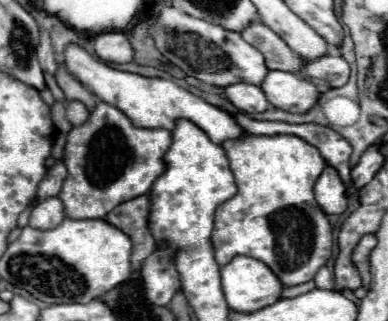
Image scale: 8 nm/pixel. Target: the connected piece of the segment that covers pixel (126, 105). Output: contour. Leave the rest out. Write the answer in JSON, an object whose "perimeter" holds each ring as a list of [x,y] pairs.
{"perimeter":[[[78,44],[66,46],[64,66],[66,66],[66,72],[70,72],[78,82],[82,82],[96,98],[100,98],[102,102],[108,102],[108,104],[116,106],[118,110],[122,110],[132,120],[132,124],[138,128],[172,130],[174,122],[178,118],[186,118],[186,120],[192,120],[198,128],[202,128],[214,144],[222,144],[222,140],[238,140],[238,138],[246,136],[246,132],[242,132],[242,128],[238,128],[238,124],[234,124],[234,120],[230,120],[228,112],[204,102],[202,98],[190,94],[188,90],[180,88],[172,80],[146,78],[140,74],[110,68],[100,58],[88,54]]]}

